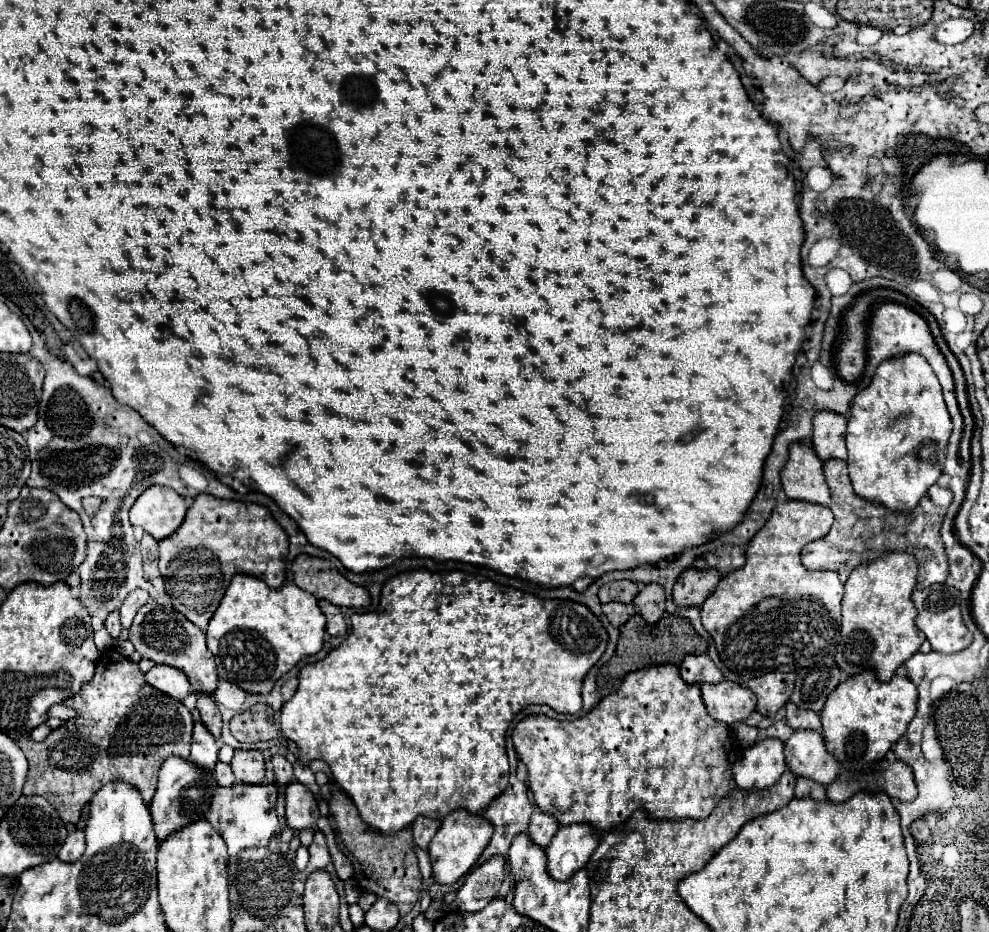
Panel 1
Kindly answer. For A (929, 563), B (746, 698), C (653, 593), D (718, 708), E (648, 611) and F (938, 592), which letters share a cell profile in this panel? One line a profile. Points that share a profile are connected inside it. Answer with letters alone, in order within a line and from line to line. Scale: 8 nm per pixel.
A
B D
C E
F

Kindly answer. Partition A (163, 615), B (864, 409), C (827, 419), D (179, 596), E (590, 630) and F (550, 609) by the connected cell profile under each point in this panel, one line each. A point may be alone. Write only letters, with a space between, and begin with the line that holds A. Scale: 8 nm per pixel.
A
B
C
D
E F

